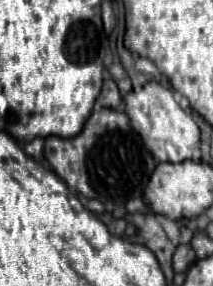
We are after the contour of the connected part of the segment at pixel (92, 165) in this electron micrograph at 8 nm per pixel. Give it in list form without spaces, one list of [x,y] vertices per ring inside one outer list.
[[[96,106],[90,118],[84,124],[84,130],[74,138],[48,136],[44,146],[44,156],[52,170],[78,194],[84,198],[112,202],[128,202],[136,196],[142,196],[148,180],[152,176],[154,164],[146,152],[140,136],[130,128],[128,116],[110,108]]]

